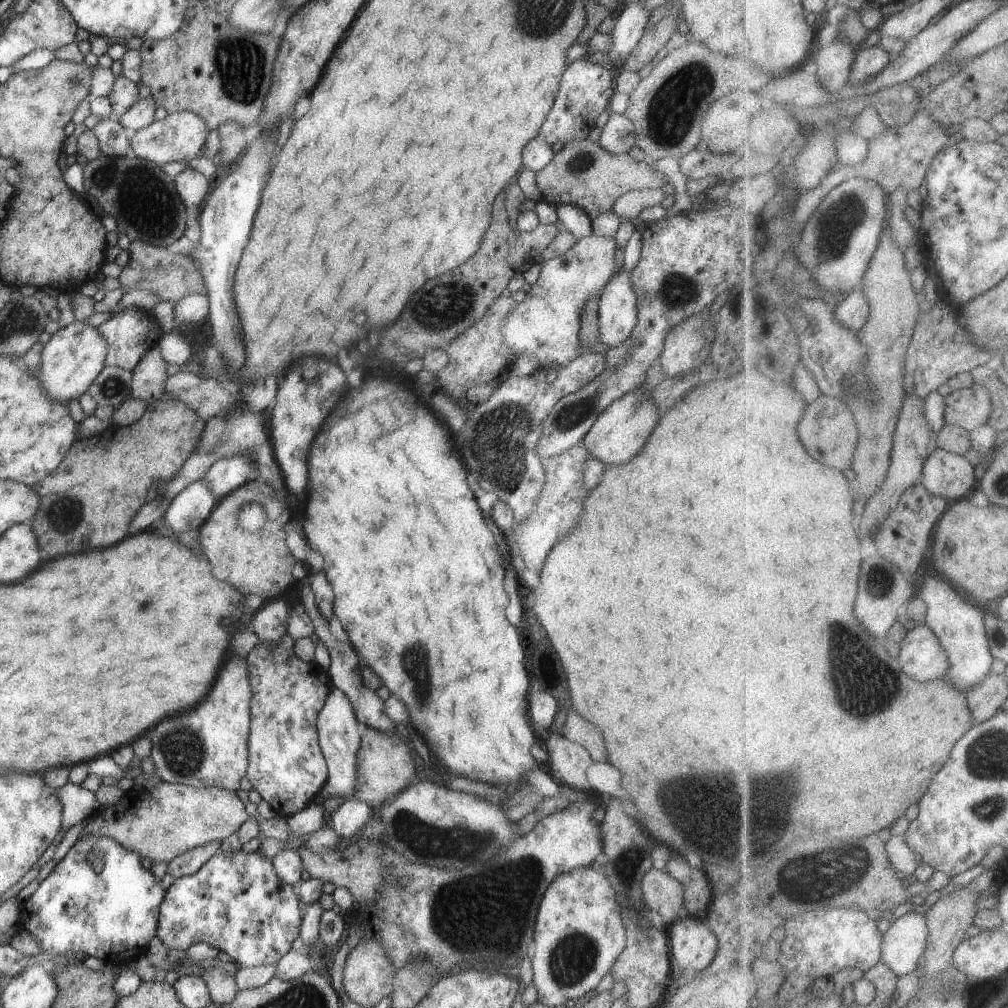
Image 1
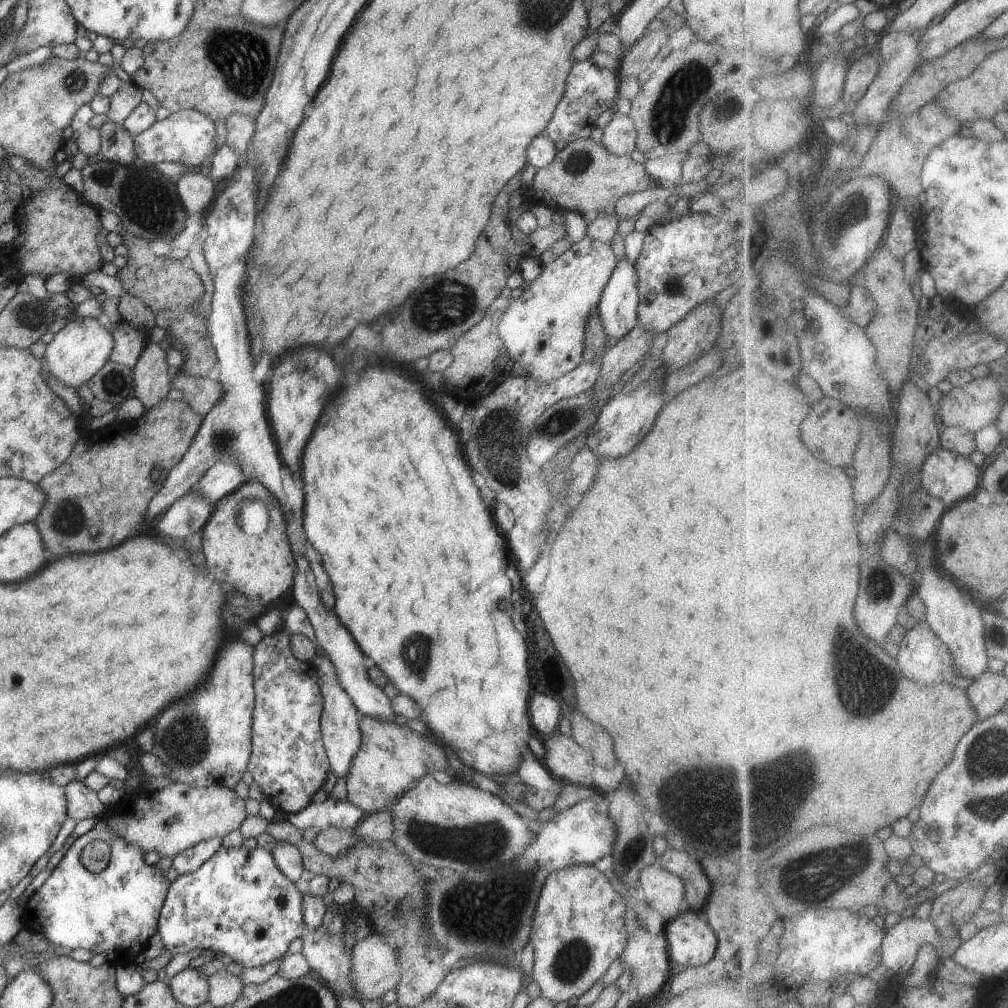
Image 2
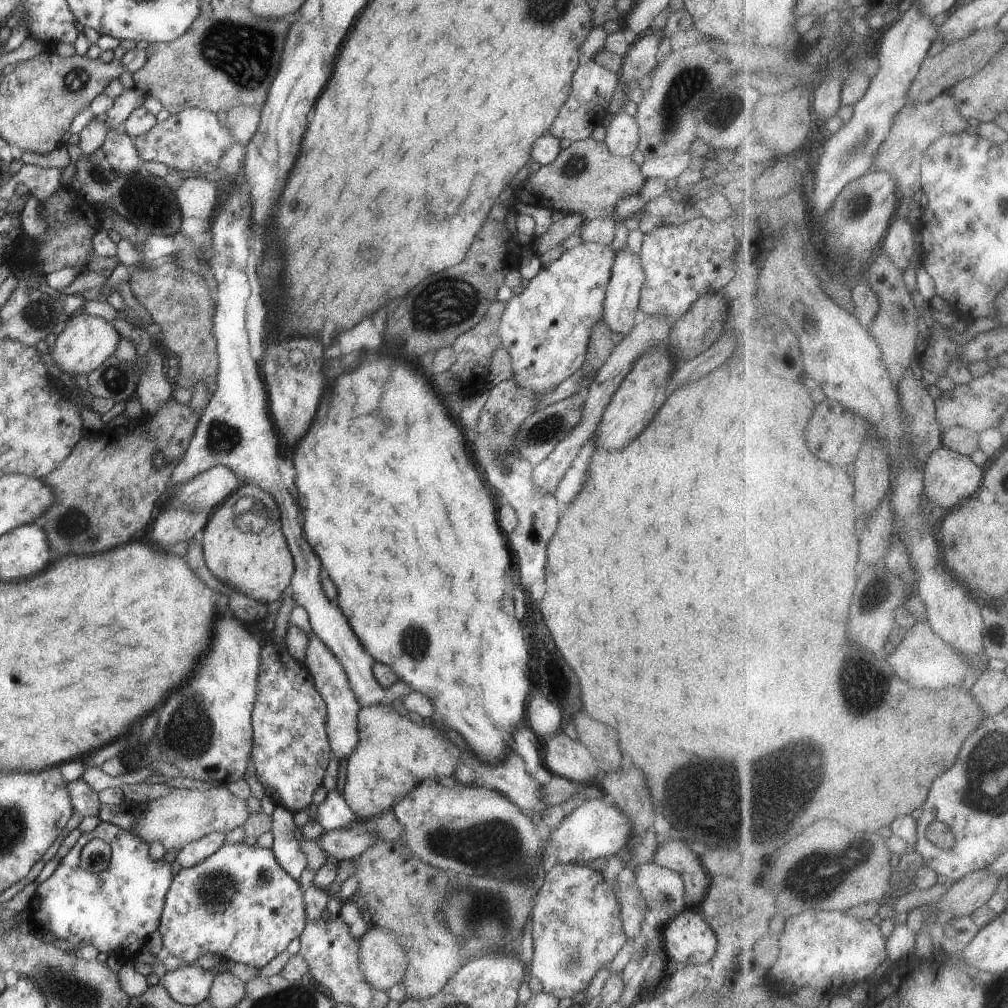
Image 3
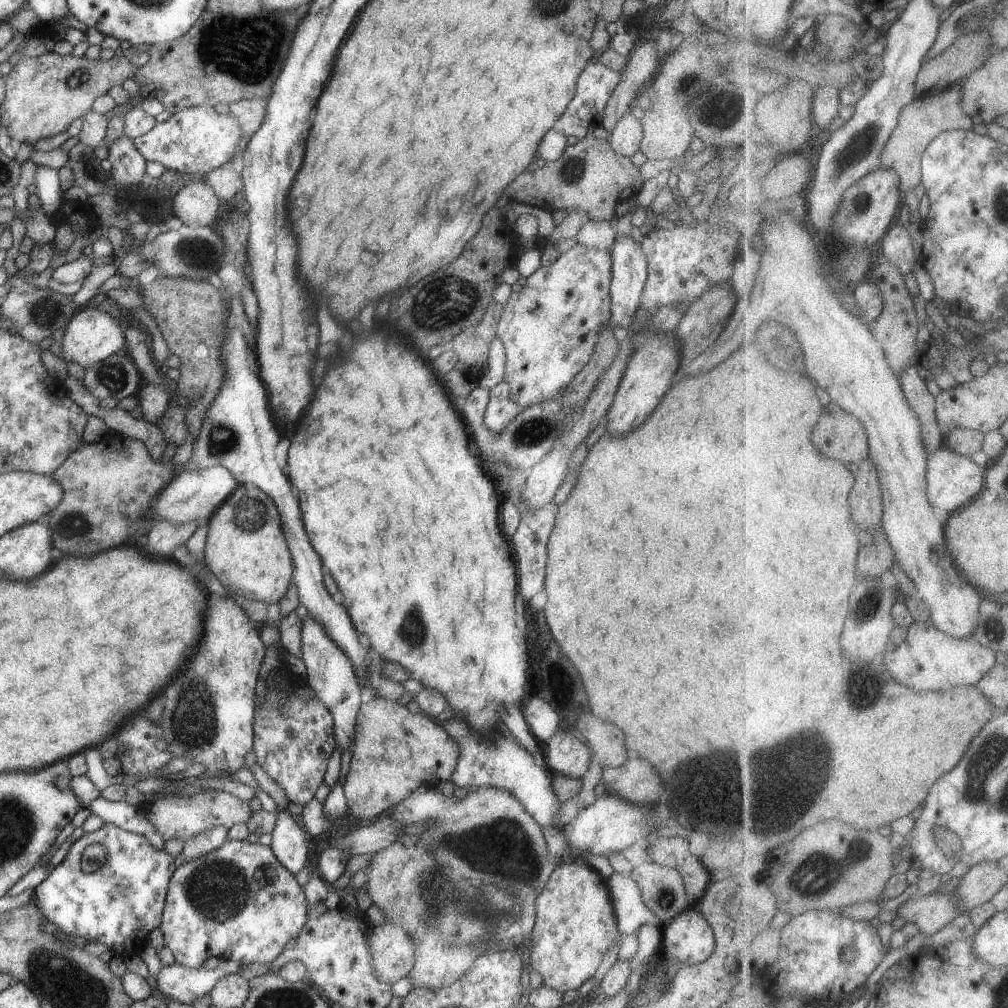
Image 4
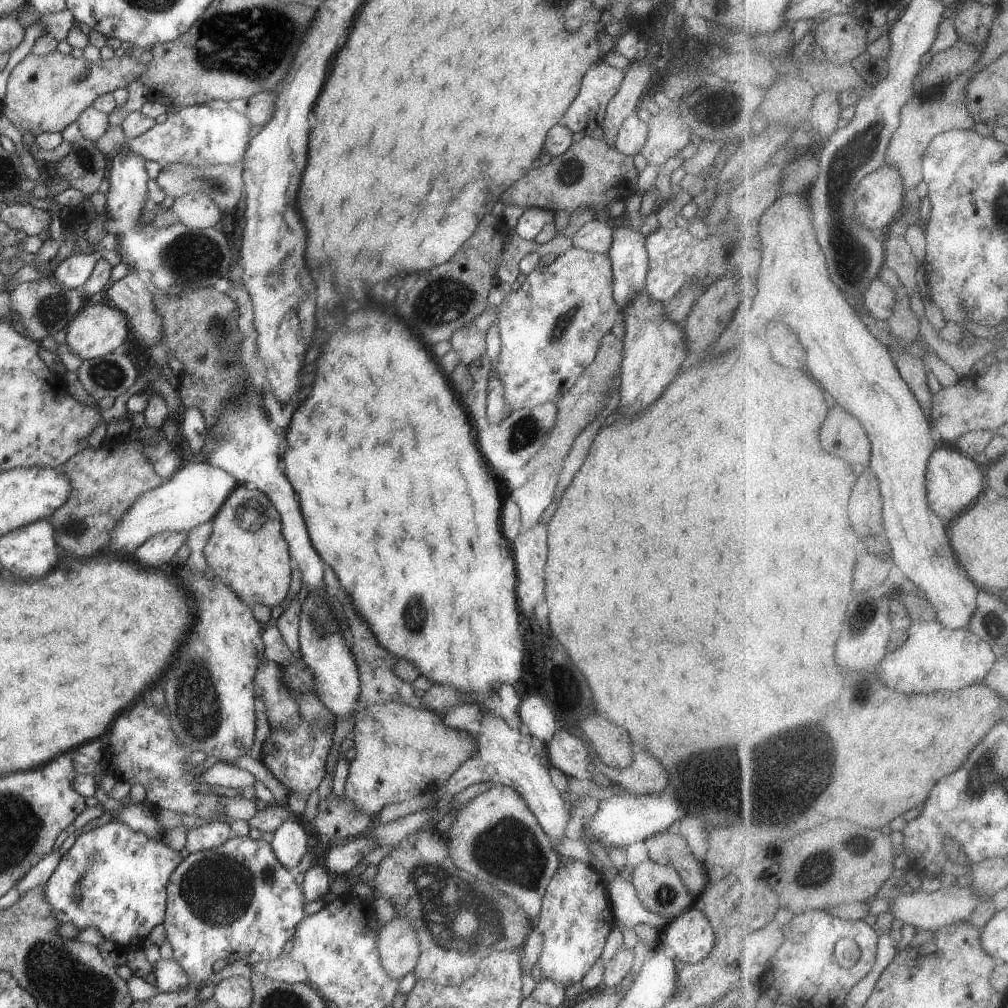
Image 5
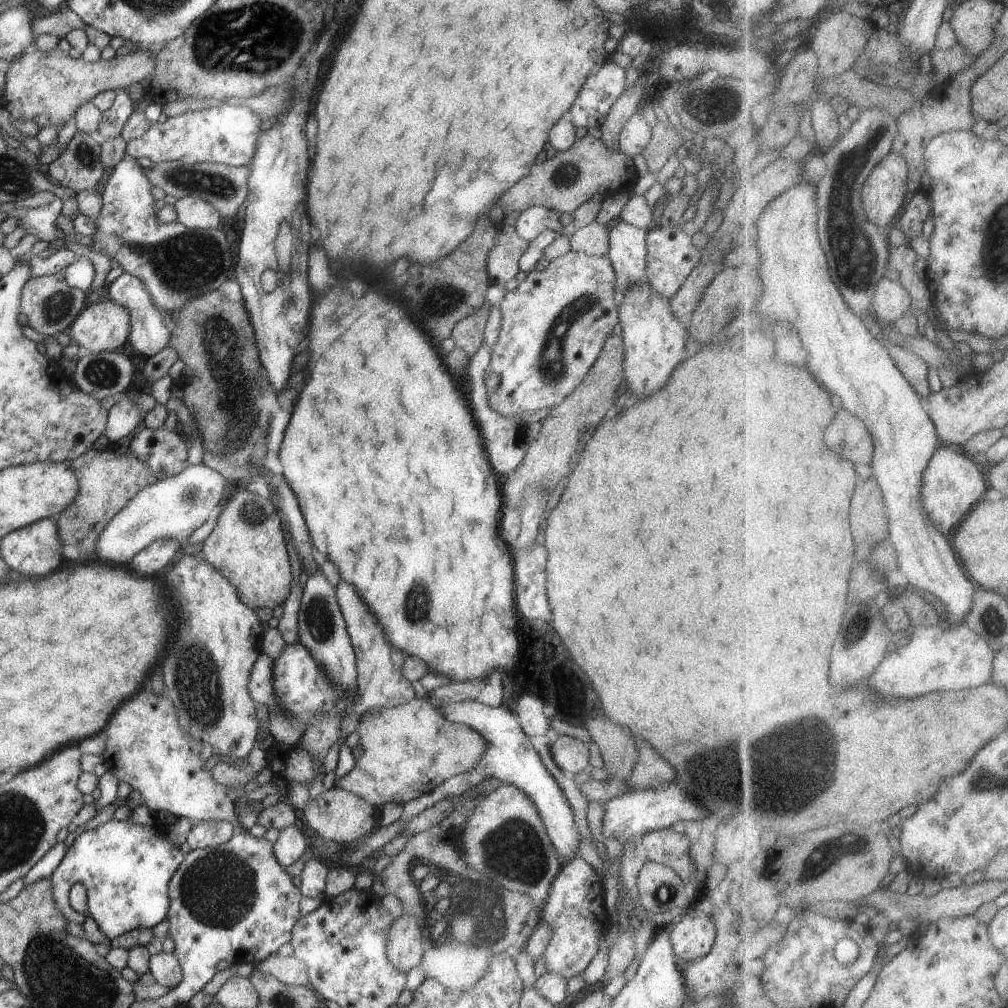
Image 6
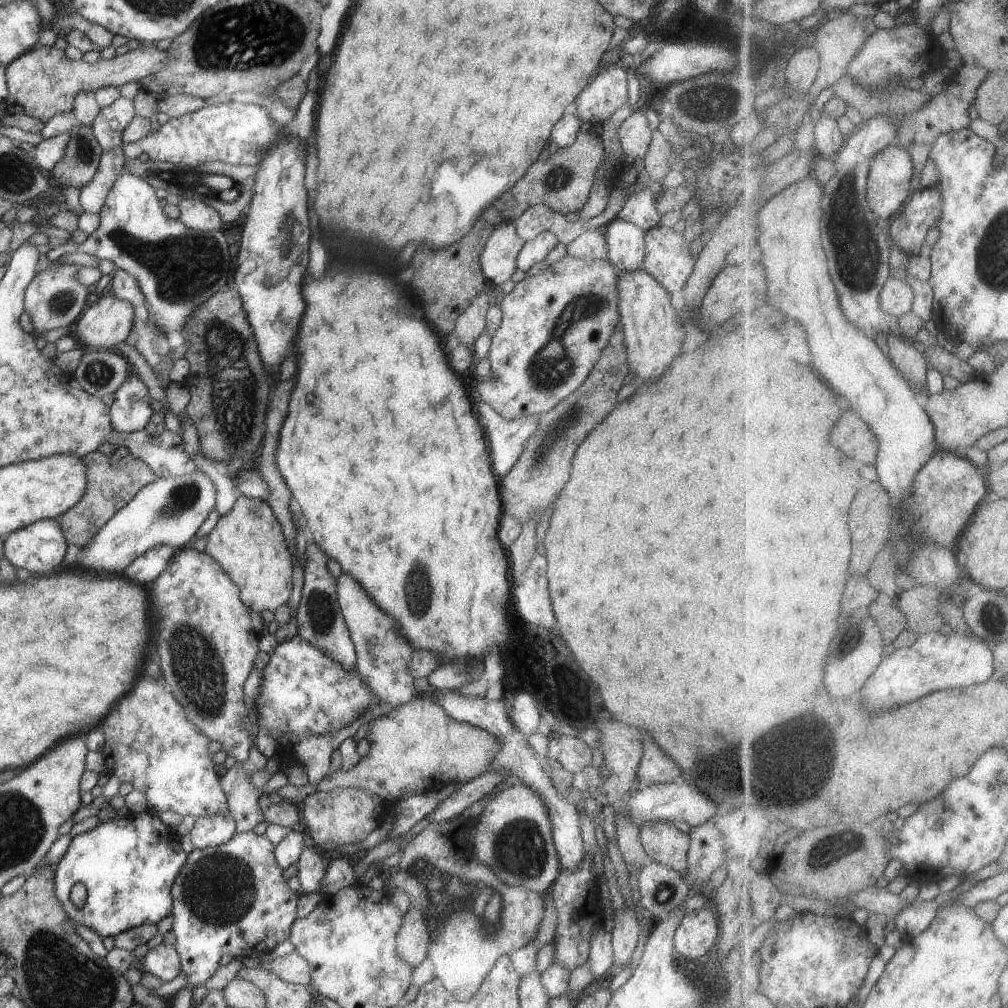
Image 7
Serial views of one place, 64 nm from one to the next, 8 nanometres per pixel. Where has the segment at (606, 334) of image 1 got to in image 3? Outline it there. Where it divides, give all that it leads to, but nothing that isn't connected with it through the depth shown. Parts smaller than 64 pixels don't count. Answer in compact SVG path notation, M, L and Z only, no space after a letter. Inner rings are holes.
M624 245L622 250L614 251L611 277L607 286L603 308L603 320L613 333L620 332L620 334L625 335L637 324L641 316L639 314L639 302L645 278L645 270L639 253L632 252L632 249L626 245Z

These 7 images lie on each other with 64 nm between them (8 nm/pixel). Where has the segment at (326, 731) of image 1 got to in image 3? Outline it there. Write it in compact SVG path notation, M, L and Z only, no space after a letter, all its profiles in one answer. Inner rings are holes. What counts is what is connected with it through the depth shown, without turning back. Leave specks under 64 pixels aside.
M313 631L308 637L304 665L311 674L310 678L313 680L315 689L324 699L327 708L327 735L331 751L333 752L333 756L335 755L339 759L339 763L341 763L344 758L348 758L353 753L358 744L357 716L362 706L358 702L356 693L350 686L342 663Z

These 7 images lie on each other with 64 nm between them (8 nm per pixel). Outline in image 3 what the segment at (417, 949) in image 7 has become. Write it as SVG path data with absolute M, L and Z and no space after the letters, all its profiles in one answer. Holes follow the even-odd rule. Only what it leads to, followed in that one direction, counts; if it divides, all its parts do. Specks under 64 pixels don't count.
M373 924L360 938L359 947L359 961L367 983L388 991L402 982L409 962L395 932Z

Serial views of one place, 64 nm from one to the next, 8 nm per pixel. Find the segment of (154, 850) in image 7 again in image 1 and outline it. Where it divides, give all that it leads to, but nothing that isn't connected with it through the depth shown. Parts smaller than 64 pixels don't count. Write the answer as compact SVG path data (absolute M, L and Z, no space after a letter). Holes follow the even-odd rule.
M86 836L84 840L78 840L74 846L70 848L68 854L56 864L54 870L50 872L48 877L40 882L36 892L32 894L31 898L22 902L19 914L21 930L27 930L36 937L41 952L51 951L56 955L64 955L66 952L81 952L85 958L97 957L112 967L127 964L128 962L140 958L145 953L148 943L157 936L159 909L167 892L166 888L162 886L161 880L154 878L151 870L148 870L142 865L141 861L142 858L138 856L138 852L128 852L126 848L122 848L122 846L116 844L114 840L106 838L106 836Z

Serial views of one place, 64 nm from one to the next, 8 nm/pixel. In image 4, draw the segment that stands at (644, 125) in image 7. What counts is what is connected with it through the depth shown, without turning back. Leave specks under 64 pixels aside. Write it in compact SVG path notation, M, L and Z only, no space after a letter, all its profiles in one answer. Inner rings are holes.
M631 114L622 116L616 122L607 141L616 154L631 158L640 151L642 136L642 124L635 114Z

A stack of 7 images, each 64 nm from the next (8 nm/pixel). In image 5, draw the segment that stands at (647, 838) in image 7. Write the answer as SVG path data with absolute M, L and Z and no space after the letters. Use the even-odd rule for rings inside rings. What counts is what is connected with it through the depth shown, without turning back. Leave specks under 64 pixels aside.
M662 832L645 840L651 862L674 868L683 881L688 894L696 899L712 877L694 858L683 835Z

